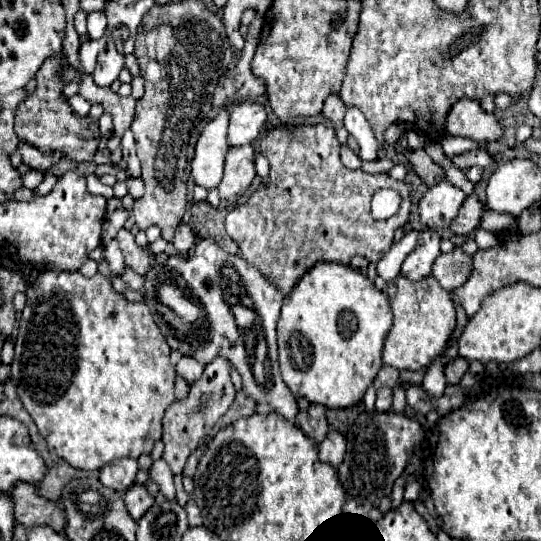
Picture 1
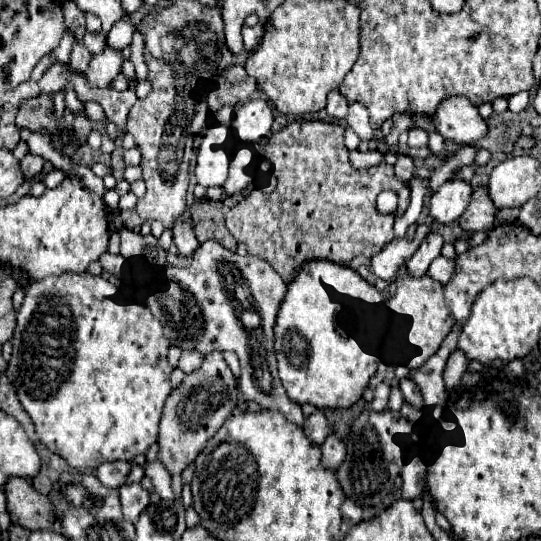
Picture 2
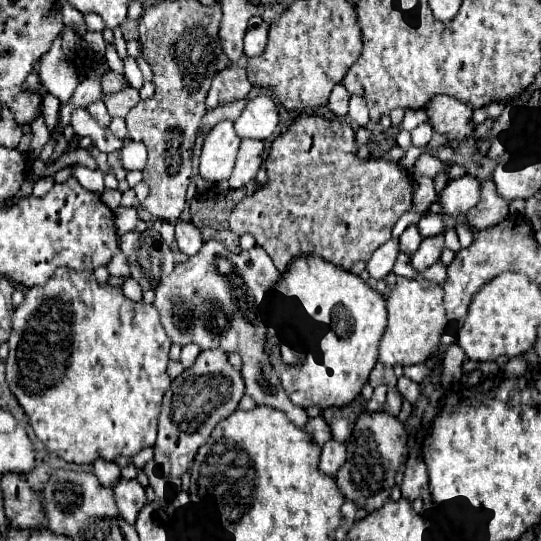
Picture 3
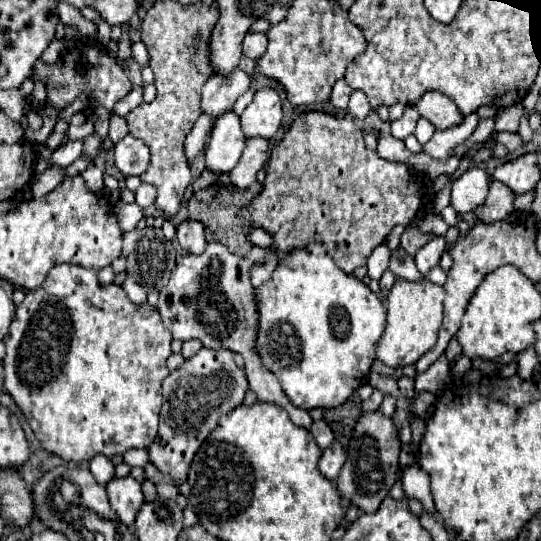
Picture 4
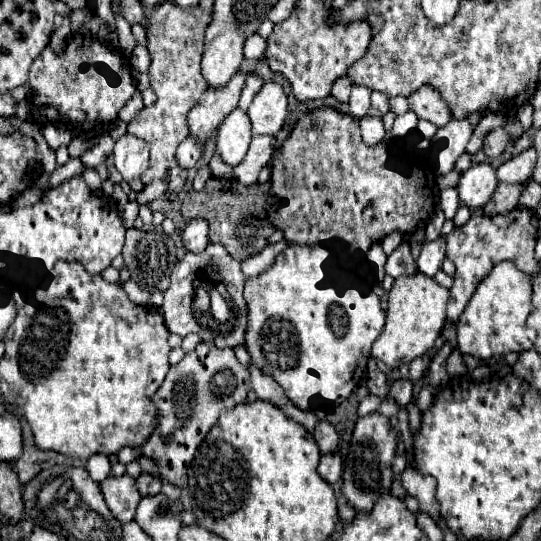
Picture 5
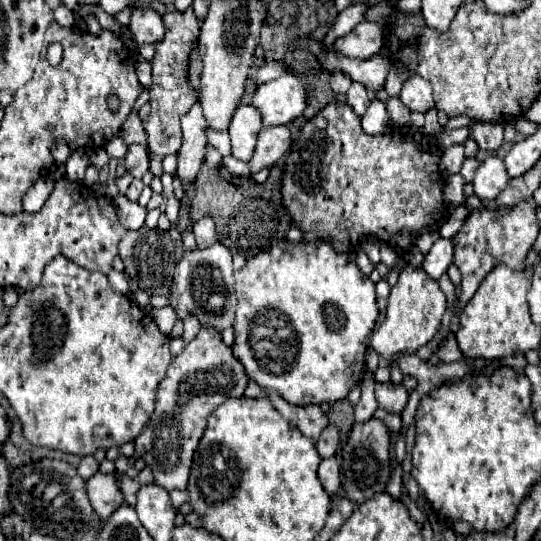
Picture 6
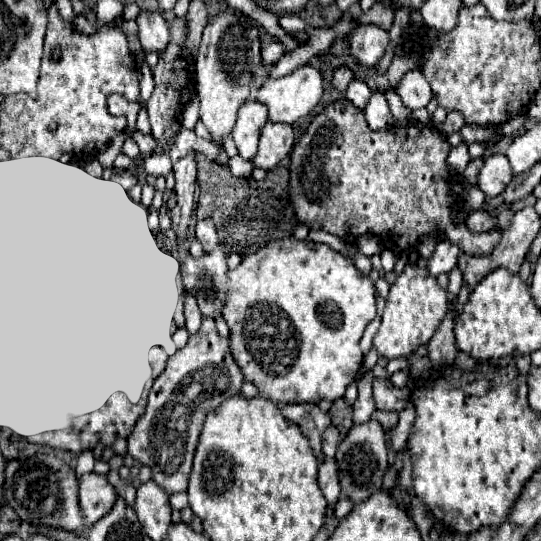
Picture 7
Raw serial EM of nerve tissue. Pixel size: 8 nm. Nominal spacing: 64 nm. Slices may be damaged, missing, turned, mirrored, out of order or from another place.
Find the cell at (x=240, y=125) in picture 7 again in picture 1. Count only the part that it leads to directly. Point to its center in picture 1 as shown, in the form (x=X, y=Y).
(x=207, y=168)

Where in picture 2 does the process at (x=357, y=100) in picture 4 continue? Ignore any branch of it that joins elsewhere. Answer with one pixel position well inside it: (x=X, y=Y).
(x=357, y=119)

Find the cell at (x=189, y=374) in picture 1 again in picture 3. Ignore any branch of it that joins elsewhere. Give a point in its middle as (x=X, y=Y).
(x=189, y=355)

